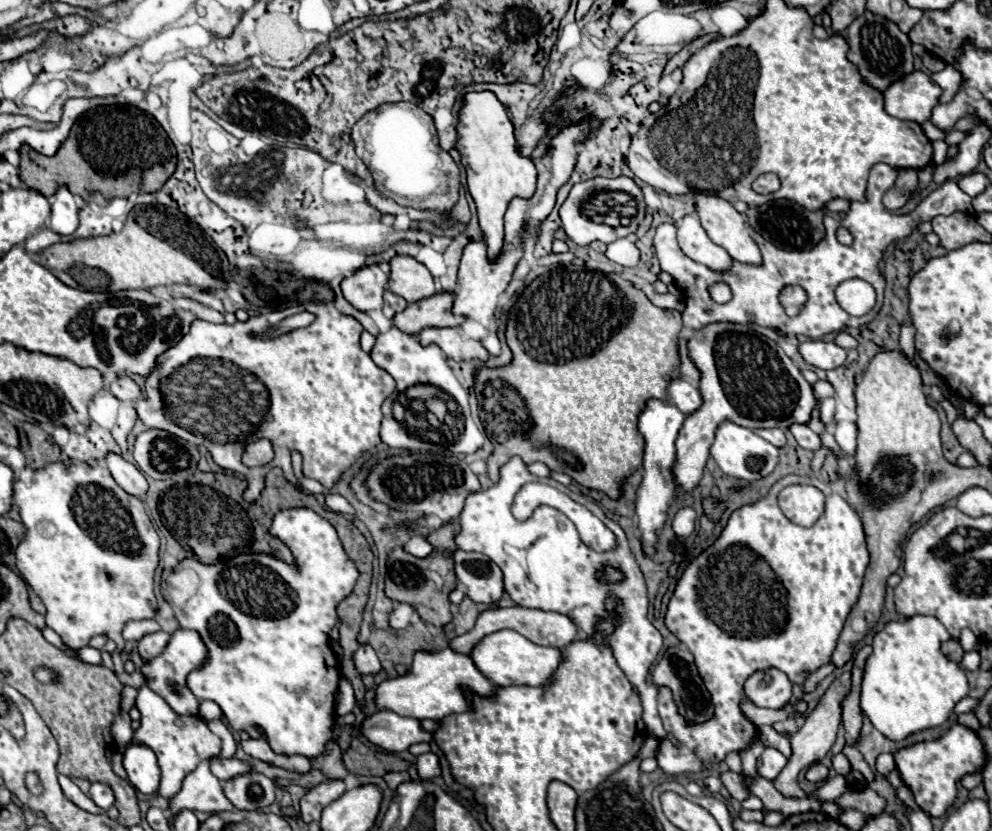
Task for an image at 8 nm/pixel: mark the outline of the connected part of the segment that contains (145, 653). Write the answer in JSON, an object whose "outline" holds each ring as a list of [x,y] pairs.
{"outline":[[[158,631],[158,633],[146,635],[144,639],[140,639],[138,641],[138,653],[142,655],[142,661],[148,663],[156,655],[160,655],[162,649],[168,645],[168,641],[170,641],[170,635],[166,631]]]}

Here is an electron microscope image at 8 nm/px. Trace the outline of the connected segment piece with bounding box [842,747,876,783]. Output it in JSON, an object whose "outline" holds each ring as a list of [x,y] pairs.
{"outline":[[[844,747],[844,751],[842,751],[842,753],[848,757],[848,761],[850,761],[852,769],[854,769],[854,771],[860,771],[868,783],[872,783],[872,781],[876,779],[876,773],[874,773],[874,771],[868,767],[868,763],[864,761],[864,757],[862,757],[862,753],[860,753],[858,749]]]}

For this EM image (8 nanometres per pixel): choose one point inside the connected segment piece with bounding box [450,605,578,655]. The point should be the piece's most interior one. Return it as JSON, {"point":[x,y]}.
{"point":[546,628]}

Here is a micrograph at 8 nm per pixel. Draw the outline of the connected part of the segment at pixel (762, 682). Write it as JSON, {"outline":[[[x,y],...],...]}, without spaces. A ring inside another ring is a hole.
{"outline":[[[778,669],[756,671],[744,683],[744,693],[758,707],[782,709],[786,703],[790,703],[792,683]]]}

